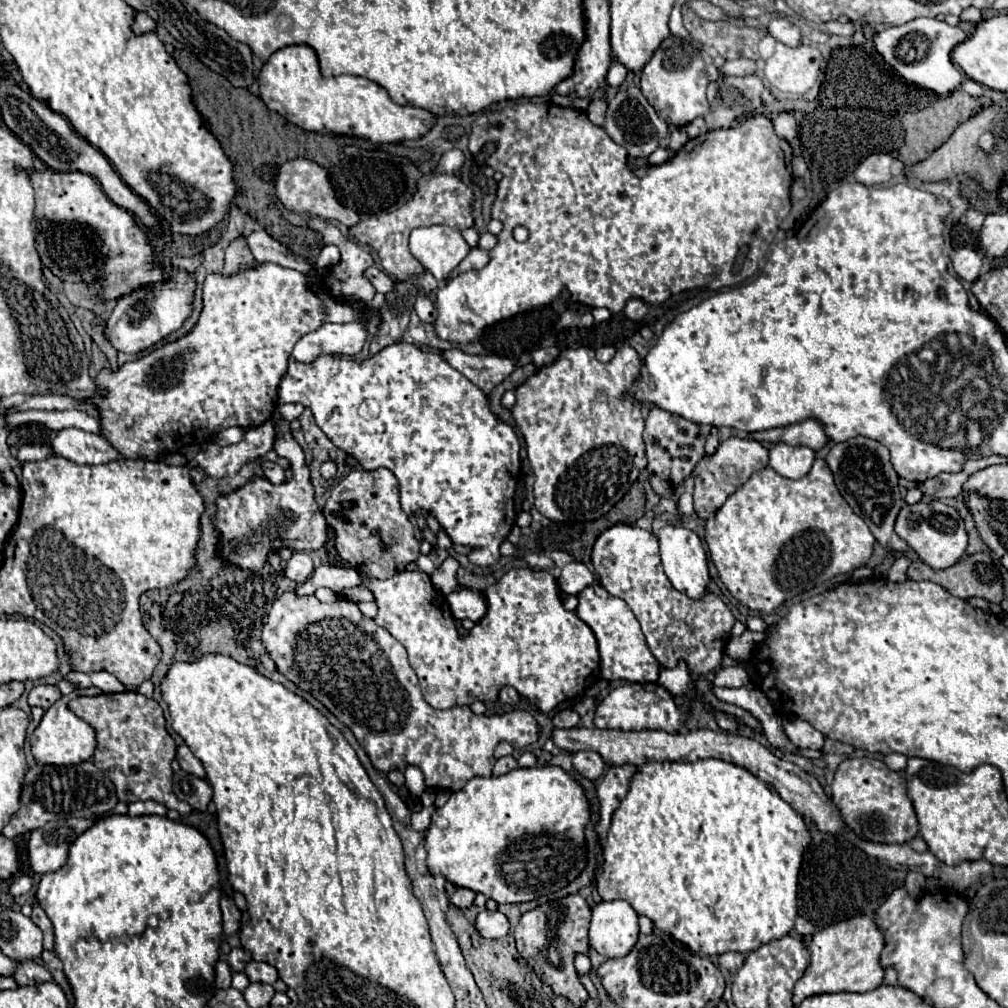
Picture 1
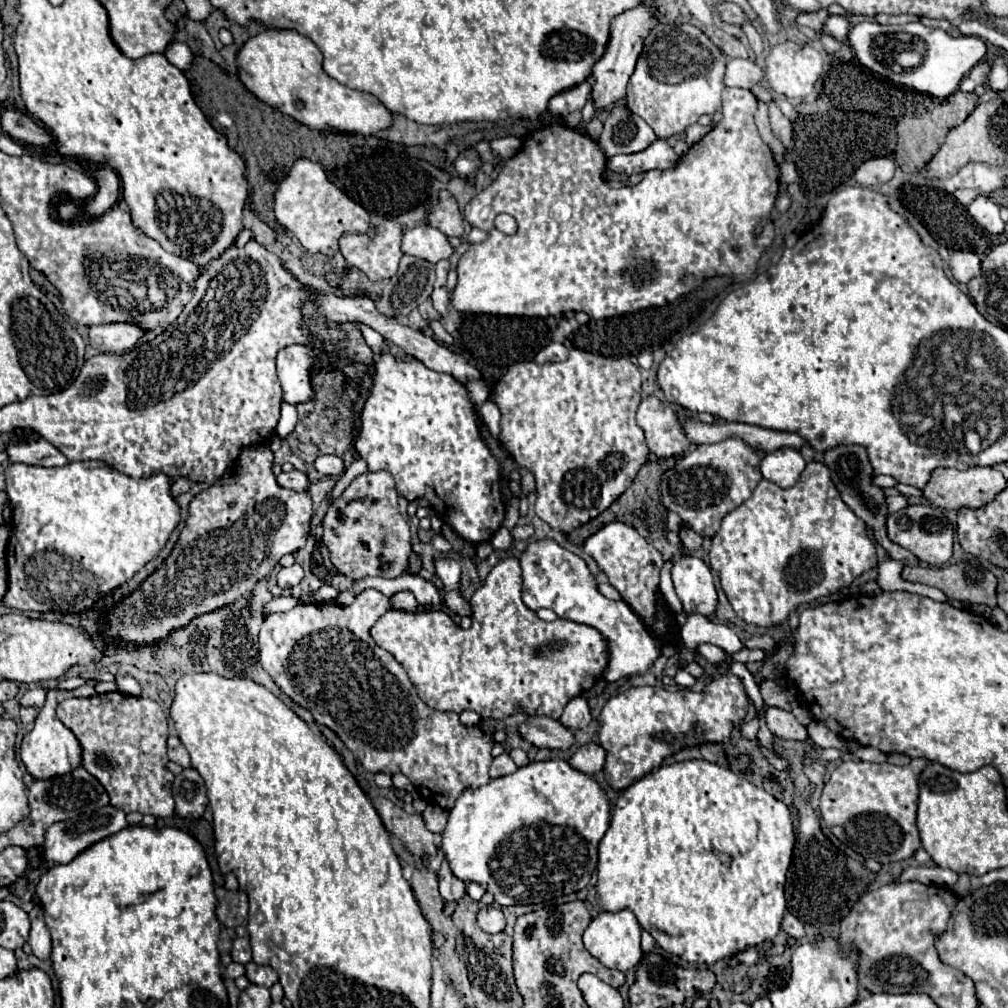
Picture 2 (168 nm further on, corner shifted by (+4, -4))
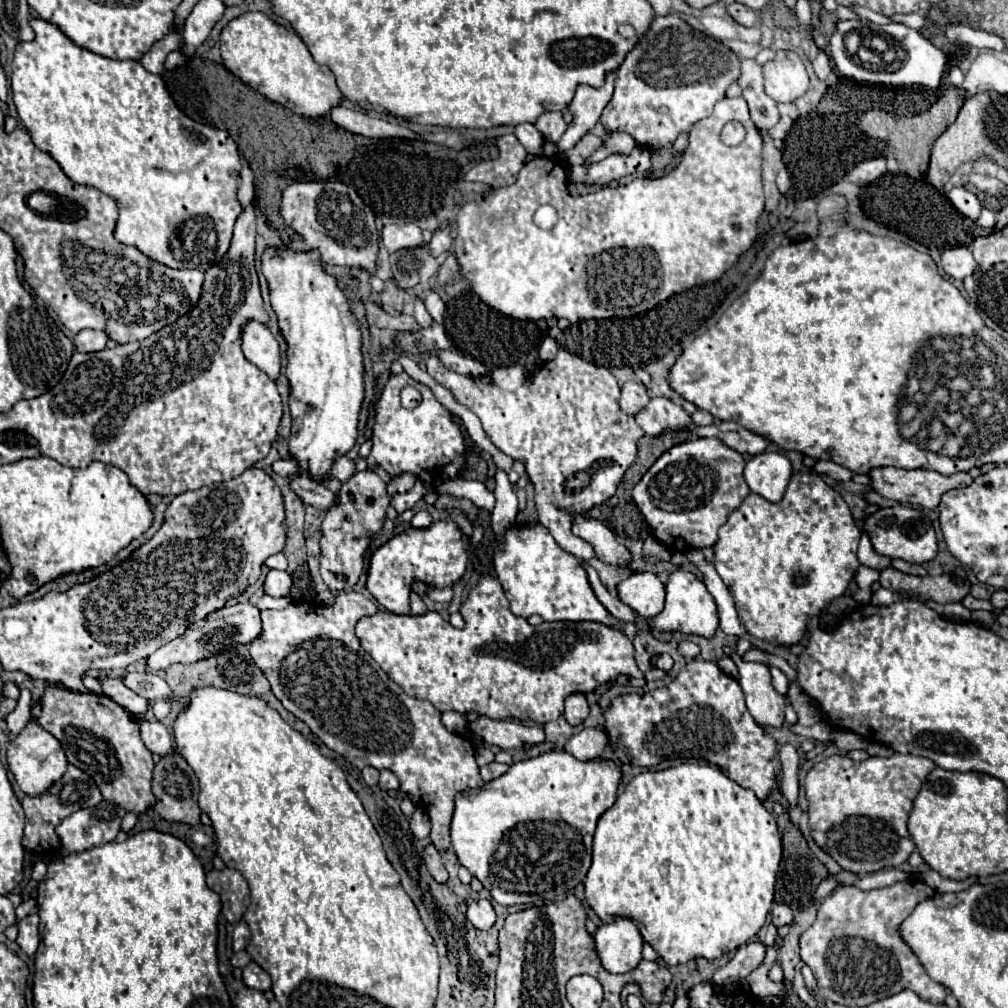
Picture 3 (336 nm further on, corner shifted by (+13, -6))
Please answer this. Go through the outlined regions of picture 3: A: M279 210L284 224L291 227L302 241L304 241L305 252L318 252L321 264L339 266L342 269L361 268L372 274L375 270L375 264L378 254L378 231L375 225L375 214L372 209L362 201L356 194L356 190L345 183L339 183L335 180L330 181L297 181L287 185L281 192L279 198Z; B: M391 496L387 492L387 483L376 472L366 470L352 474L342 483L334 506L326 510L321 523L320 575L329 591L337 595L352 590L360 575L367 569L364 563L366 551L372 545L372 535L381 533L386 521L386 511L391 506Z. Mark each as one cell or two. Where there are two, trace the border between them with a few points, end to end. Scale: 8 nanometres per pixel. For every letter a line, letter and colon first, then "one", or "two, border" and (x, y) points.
A: one
B: one

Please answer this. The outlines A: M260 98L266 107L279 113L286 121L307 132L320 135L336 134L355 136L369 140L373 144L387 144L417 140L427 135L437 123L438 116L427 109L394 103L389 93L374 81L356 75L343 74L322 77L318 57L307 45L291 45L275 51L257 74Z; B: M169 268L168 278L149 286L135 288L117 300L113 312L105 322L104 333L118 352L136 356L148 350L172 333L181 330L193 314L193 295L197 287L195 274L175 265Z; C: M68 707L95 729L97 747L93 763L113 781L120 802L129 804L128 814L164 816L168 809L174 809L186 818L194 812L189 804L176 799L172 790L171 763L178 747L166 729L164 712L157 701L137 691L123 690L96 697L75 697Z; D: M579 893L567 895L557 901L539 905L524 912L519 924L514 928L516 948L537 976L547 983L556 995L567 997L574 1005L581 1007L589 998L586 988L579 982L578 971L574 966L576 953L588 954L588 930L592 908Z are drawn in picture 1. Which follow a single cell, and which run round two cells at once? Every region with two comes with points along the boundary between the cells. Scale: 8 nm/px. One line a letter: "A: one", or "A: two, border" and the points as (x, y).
A: one
B: one
C: two, border (129, 804), (134, 800), (151, 799), (162, 802), (168, 808)
D: one

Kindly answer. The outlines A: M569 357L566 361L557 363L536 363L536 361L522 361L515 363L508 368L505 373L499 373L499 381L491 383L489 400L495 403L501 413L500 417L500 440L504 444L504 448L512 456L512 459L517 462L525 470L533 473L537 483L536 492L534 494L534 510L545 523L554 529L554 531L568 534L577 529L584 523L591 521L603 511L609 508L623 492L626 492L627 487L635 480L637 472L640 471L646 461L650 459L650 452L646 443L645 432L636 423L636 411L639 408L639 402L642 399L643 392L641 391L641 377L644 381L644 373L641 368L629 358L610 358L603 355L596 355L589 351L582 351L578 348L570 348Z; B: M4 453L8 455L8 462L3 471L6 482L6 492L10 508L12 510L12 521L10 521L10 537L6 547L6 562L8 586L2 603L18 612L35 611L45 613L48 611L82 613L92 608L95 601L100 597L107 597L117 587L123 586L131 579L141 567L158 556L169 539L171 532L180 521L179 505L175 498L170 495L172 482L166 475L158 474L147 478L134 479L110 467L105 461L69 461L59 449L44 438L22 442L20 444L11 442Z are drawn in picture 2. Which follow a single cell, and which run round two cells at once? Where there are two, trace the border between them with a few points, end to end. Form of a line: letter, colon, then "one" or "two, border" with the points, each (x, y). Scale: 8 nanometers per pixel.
A: one
B: two, border (70, 461), (60, 466), (42, 466), (25, 464), (23, 462), (7, 463)

